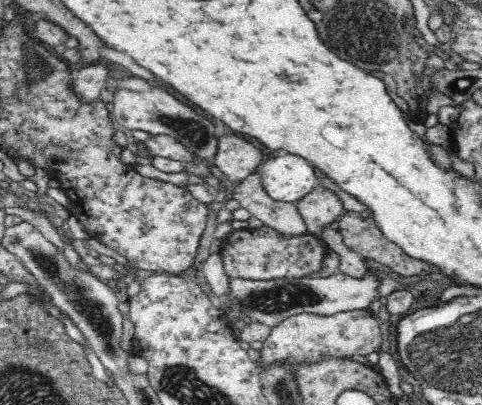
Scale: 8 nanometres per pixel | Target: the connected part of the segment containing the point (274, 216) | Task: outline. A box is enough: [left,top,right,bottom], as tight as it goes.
[232,171,307,235]

